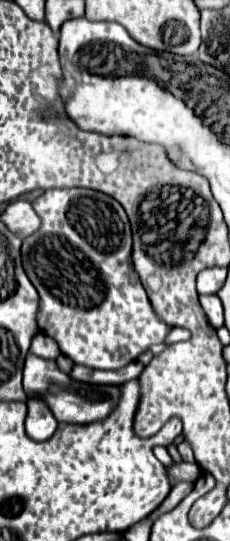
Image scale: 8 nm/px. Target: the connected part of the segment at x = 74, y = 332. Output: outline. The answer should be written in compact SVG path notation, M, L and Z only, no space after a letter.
M65 188L65 190L45 190L37 200L33 200L33 208L41 218L41 226L39 226L39 232L33 232L31 236L27 236L23 240L23 244L21 244L21 262L23 262L25 274L29 276L31 284L39 292L39 312L37 312L39 330L43 334L47 334L49 338L53 338L53 334L55 334L53 340L59 344L61 354L69 356L75 364L81 364L81 366L87 366L87 368L117 370L117 368L123 368L129 362L133 362L151 344L161 344L165 340L165 336L169 334L171 326L161 324L161 320L155 316L155 312L153 312L153 308L151 308L151 304L147 300L147 294L145 294L145 290L143 290L143 286L139 282L139 276L133 270L133 264L131 264L131 226L129 226L129 220L127 220L127 214L125 214L123 206L117 200L113 200L111 196L95 192L95 190Z

